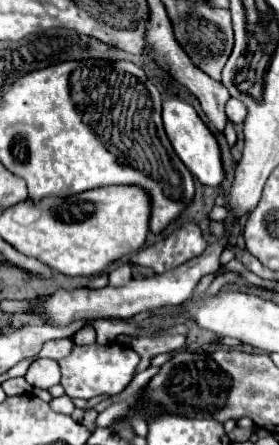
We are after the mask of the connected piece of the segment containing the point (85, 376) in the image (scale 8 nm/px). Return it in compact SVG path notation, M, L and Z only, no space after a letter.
M110 343L110 345L84 345L84 347L74 347L74 351L60 359L60 371L62 371L62 387L66 389L66 395L73 398L90 399L98 395L120 395L130 381L134 379L136 367L140 363L138 353L130 349L128 345L122 343Z

